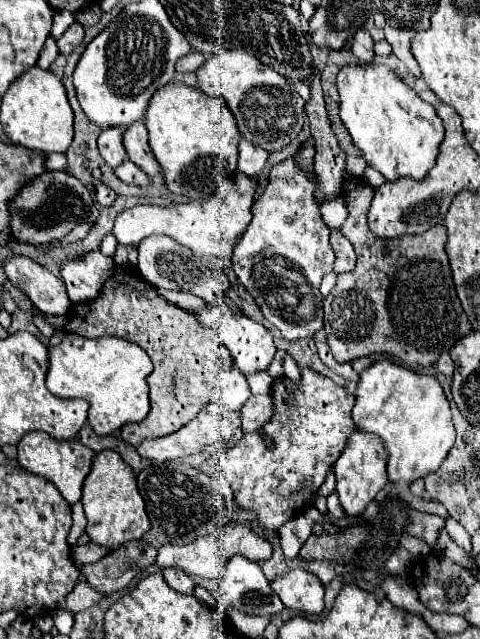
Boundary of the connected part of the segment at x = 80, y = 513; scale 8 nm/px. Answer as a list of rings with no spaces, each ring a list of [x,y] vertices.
[[[77,502],[71,507],[73,524],[70,528],[67,541],[73,546],[76,545],[79,536],[85,532],[87,520],[81,502]]]

